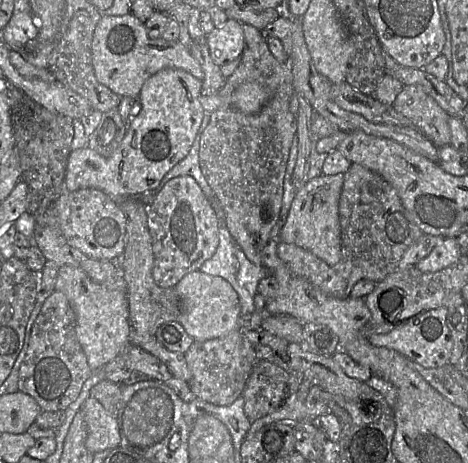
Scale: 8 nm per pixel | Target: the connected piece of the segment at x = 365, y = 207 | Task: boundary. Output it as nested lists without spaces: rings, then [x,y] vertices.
[[[352,163],[344,173],[339,220],[341,260],[333,267],[294,244],[281,241],[278,245],[278,256],[293,275],[307,280],[325,295],[336,299],[348,298],[360,280],[370,280],[376,284],[384,280],[397,269],[406,250],[423,235],[395,189],[381,176],[358,163]]]

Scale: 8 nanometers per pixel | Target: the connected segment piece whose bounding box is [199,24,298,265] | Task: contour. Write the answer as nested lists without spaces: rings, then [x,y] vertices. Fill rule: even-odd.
[[[242,24],[244,32],[244,50],[236,70],[226,80],[219,94],[223,106],[210,114],[211,119],[205,128],[199,148],[201,171],[212,189],[215,198],[224,213],[224,225],[246,257],[255,265],[261,265],[261,251],[270,241],[270,233],[276,225],[284,195],[284,177],[295,135],[297,134],[297,117],[290,111],[290,101],[296,94],[293,73],[288,63],[279,62],[270,52],[266,37],[260,30]],[[255,81],[268,87],[272,97],[256,114],[244,114],[230,105],[230,95],[242,83]]]

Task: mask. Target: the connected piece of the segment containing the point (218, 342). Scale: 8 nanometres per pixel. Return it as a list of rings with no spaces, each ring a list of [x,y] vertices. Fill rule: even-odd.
[[[240,325],[225,336],[206,341],[194,341],[184,353],[190,372],[189,388],[203,401],[227,406],[243,394],[251,371],[258,361],[254,346],[246,338]]]

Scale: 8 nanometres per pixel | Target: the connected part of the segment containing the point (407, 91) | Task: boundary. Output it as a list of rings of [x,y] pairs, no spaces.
[[[404,86],[392,106],[409,118],[437,148],[450,145],[451,116],[421,86]]]

